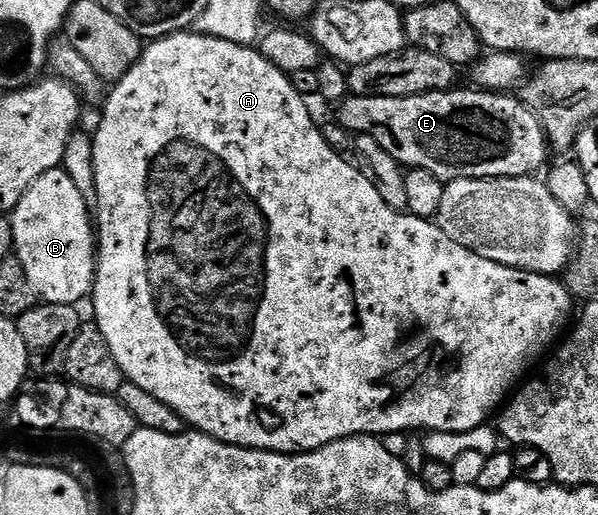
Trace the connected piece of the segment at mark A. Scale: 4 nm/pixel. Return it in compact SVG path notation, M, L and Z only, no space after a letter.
M180 31L163 35L160 41L146 46L138 63L117 82L115 89L106 98L107 106L103 109L103 118L99 121L99 130L93 133L95 147L96 187L99 196L97 208L97 237L105 241L107 249L100 248L97 253L97 291L107 295L111 305L127 305L131 309L131 327L109 327L103 329L105 341L113 351L126 380L137 383L137 387L145 387L149 395L157 395L161 403L173 407L177 415L181 415L192 430L216 437L227 445L240 445L243 449L266 449L268 453L310 453L313 449L323 449L334 441L343 441L346 437L364 435L384 435L383 433L407 433L410 429L423 429L432 433L464 433L488 424L491 412L508 400L509 394L516 388L515 380L550 347L554 346L555 333L563 328L566 330L567 316L571 313L573 294L562 280L546 273L530 273L524 269L514 269L501 263L493 263L473 250L458 245L452 237L445 235L434 220L425 217L412 217L406 211L389 207L379 194L374 181L362 168L354 169L344 154L336 153L323 137L323 130L311 118L307 105L288 74L283 73L268 57L264 57L258 48L238 45L225 39L209 37L198 31Z

